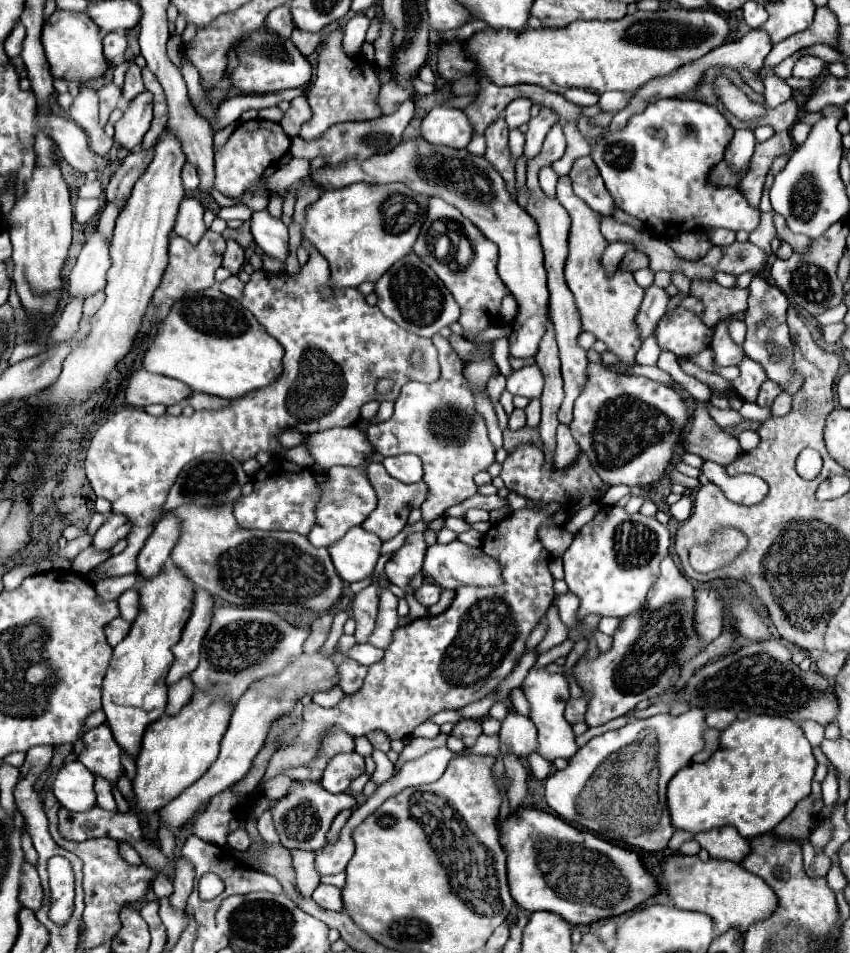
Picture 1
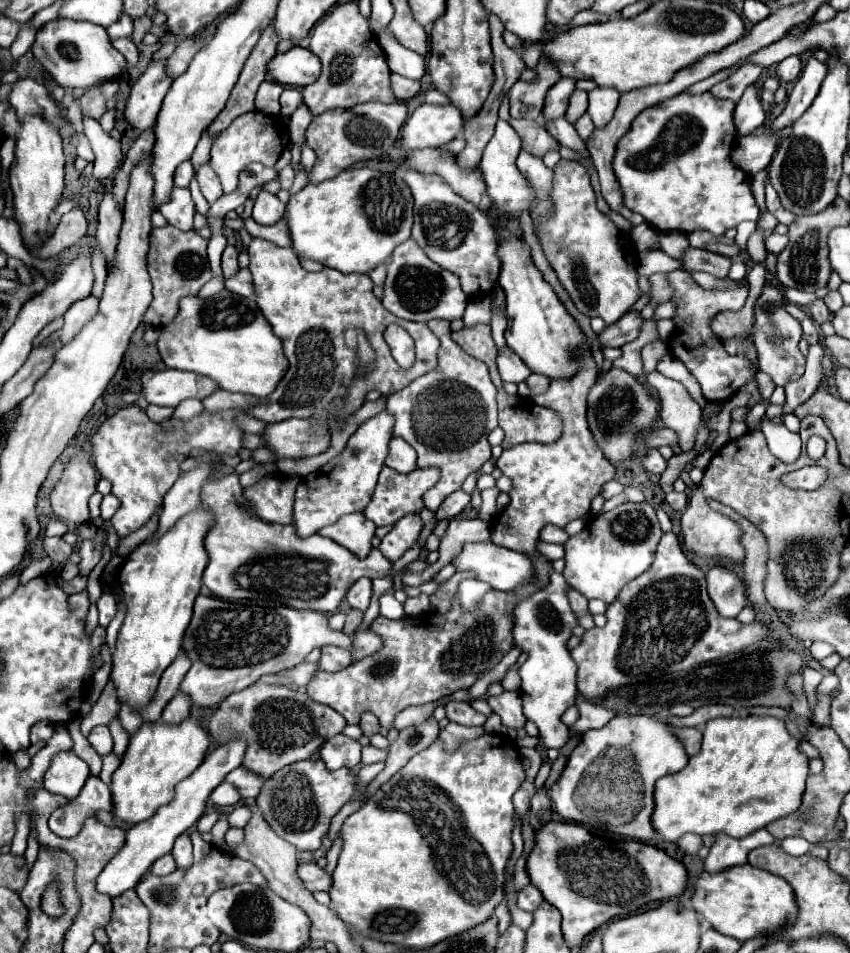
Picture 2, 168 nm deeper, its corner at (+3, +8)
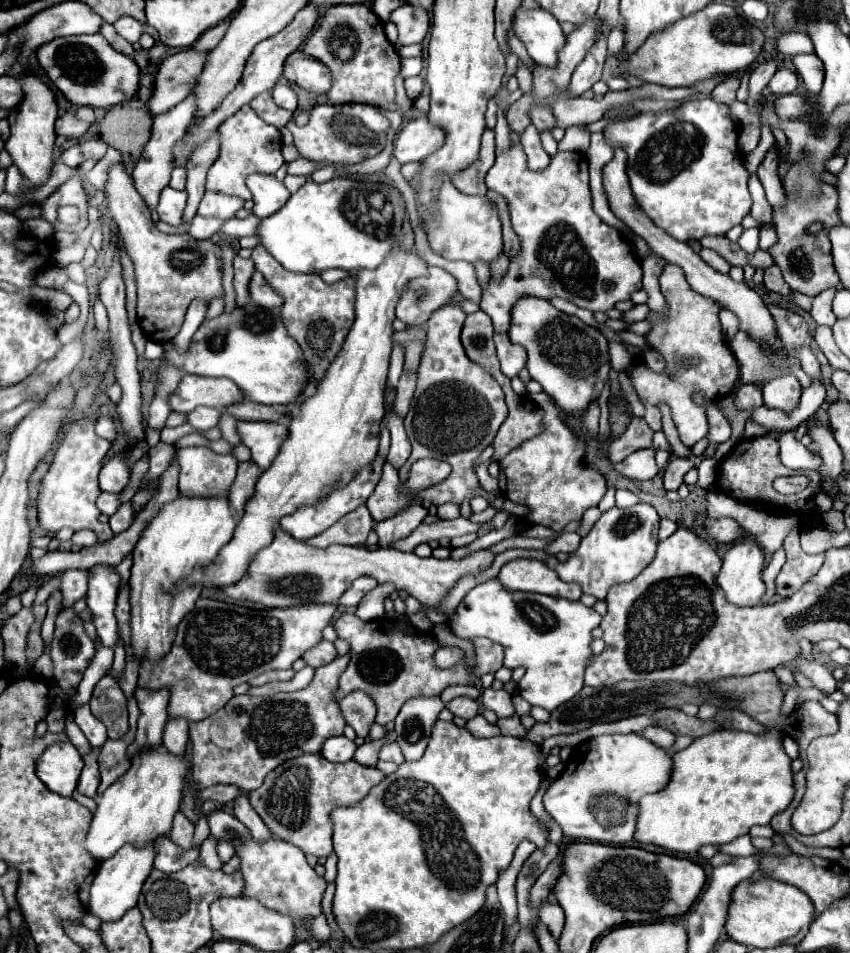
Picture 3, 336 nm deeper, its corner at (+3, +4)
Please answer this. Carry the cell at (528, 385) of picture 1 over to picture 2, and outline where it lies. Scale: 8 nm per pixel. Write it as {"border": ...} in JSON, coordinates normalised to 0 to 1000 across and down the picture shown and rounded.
{"border":[[[600,365],[586,369],[586,388],[593,401],[605,401],[605,403],[616,401],[626,392],[626,388]]]}

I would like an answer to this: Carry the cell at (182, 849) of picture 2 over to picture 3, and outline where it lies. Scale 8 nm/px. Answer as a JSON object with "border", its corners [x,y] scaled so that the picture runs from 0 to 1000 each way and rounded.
{"border":[[[207,852],[205,856],[205,863],[202,863],[202,871],[200,871],[200,879],[214,888],[214,890],[226,890],[226,875],[228,875],[228,865],[214,854],[214,852]]]}

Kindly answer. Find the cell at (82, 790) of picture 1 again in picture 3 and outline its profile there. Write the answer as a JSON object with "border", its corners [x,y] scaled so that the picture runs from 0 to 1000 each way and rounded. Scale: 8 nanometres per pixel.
{"border":[[[82,776],[56,783],[42,797],[42,814],[66,833],[85,835],[99,800]]]}

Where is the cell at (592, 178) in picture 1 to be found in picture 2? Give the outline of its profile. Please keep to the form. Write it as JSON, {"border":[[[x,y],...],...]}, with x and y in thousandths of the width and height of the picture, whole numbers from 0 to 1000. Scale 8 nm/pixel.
{"border":[[[654,124],[649,128],[642,128],[642,134],[645,139],[666,155],[675,157],[678,162],[682,162],[682,166],[692,166],[692,157],[689,157],[689,151],[687,147],[678,141],[675,132],[671,128],[666,128],[664,124]]]}

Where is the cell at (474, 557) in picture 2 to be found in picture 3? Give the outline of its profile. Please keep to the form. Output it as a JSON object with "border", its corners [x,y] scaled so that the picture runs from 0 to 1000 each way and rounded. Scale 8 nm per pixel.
{"border":[[[602,588],[591,594],[586,609],[598,615],[598,619],[633,621],[668,630],[680,630],[685,625],[682,613],[661,611],[656,602],[635,588]]]}

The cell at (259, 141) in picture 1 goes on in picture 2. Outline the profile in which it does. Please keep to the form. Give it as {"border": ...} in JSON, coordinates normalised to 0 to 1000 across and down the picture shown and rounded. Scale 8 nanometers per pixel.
{"border":[[[296,115],[296,118],[278,124],[266,136],[261,136],[252,145],[249,159],[247,159],[247,172],[259,187],[264,201],[273,201],[273,199],[278,199],[280,183],[289,172],[306,170],[311,174],[322,174],[339,151],[341,151],[341,141],[339,141],[339,130],[334,128],[334,124],[315,122],[311,118]]]}

